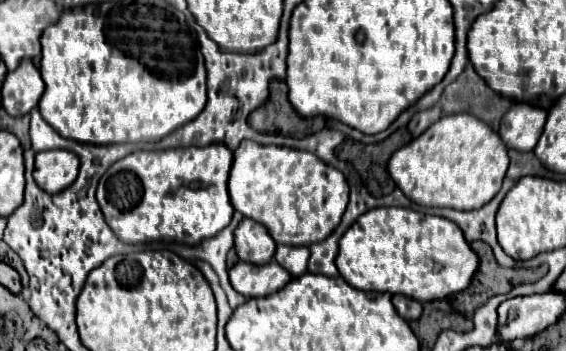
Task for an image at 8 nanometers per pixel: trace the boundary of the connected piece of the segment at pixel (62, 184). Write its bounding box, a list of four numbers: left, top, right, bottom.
[33,149,79,193]

